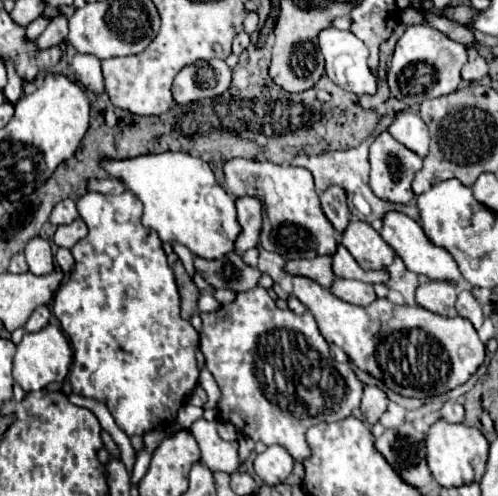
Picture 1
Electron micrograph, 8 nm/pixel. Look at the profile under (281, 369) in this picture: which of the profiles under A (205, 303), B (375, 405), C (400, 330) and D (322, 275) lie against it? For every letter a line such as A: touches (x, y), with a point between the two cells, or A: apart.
A: touches (210, 312)
B: touches (361, 396)
C: touches (318, 328)
D: apart

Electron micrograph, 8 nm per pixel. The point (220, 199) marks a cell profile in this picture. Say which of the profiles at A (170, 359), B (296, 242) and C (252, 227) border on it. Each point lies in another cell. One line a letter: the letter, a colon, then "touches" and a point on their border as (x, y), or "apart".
A: touches (142, 214)
B: touches (227, 191)
C: touches (238, 223)

